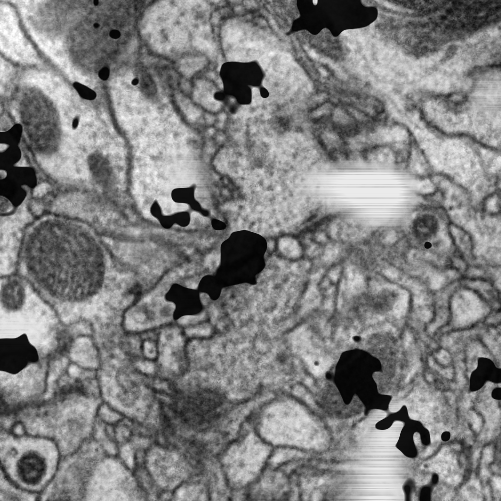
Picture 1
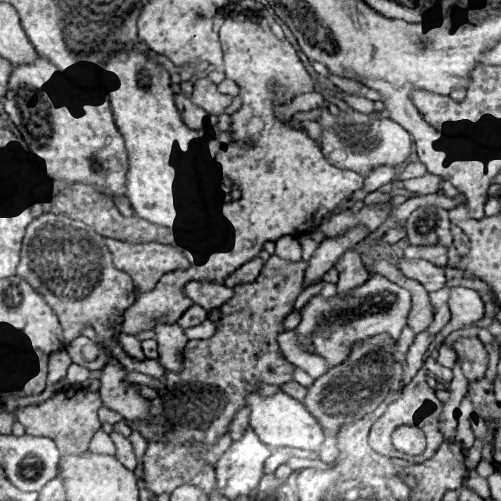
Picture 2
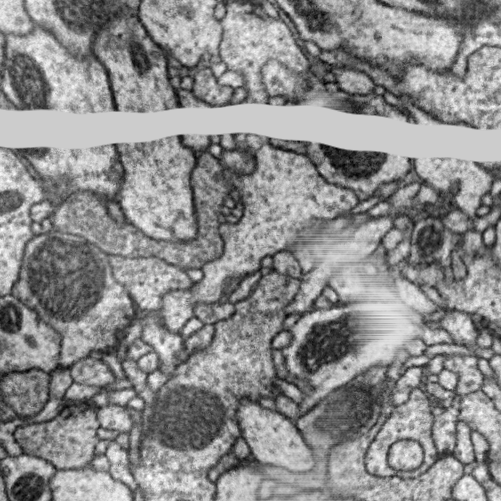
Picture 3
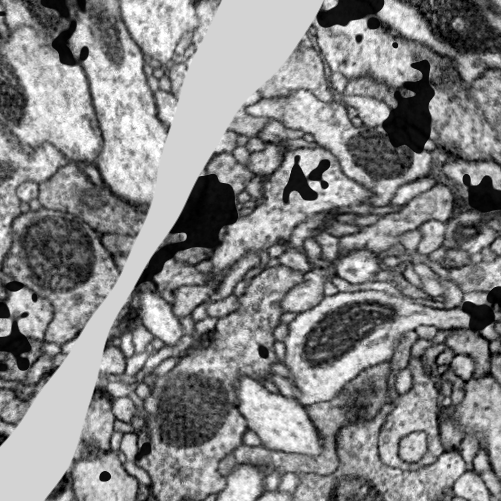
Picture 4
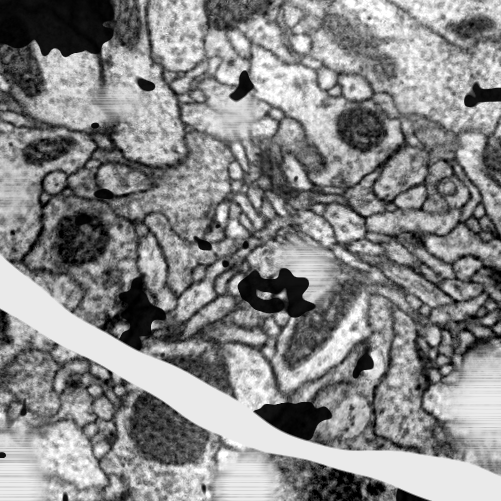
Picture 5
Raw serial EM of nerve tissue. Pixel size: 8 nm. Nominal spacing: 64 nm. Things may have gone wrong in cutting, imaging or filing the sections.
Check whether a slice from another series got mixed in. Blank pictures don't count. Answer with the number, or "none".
none

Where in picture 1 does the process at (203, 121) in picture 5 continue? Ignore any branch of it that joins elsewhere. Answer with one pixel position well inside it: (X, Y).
(194, 114)

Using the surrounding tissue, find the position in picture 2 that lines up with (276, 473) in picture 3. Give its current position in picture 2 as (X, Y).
(277, 449)

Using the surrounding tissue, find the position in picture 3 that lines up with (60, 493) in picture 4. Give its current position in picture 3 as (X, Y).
(31, 498)

